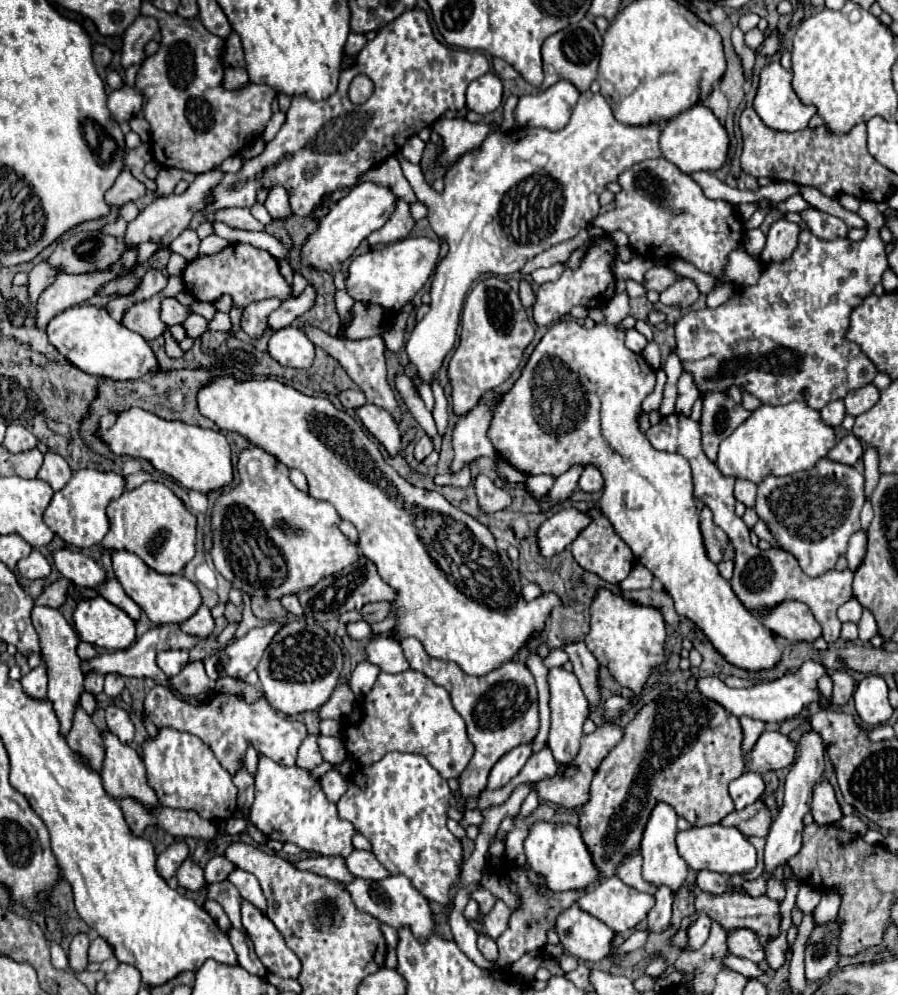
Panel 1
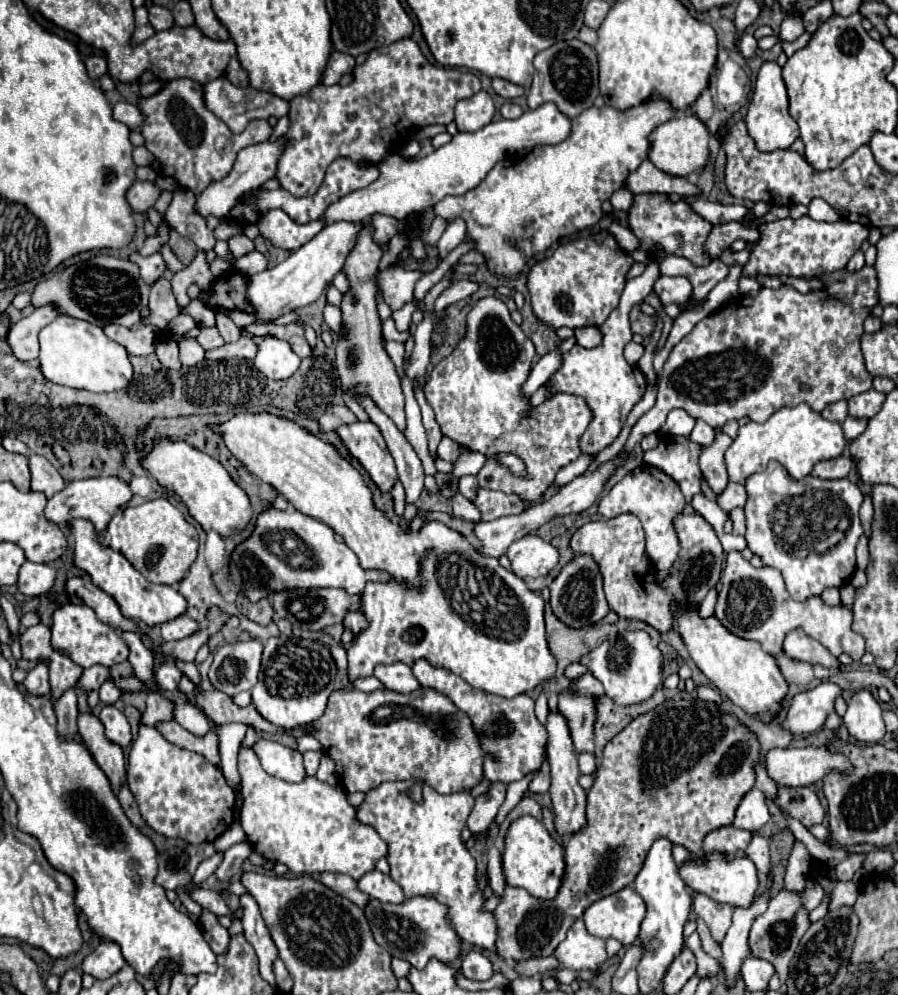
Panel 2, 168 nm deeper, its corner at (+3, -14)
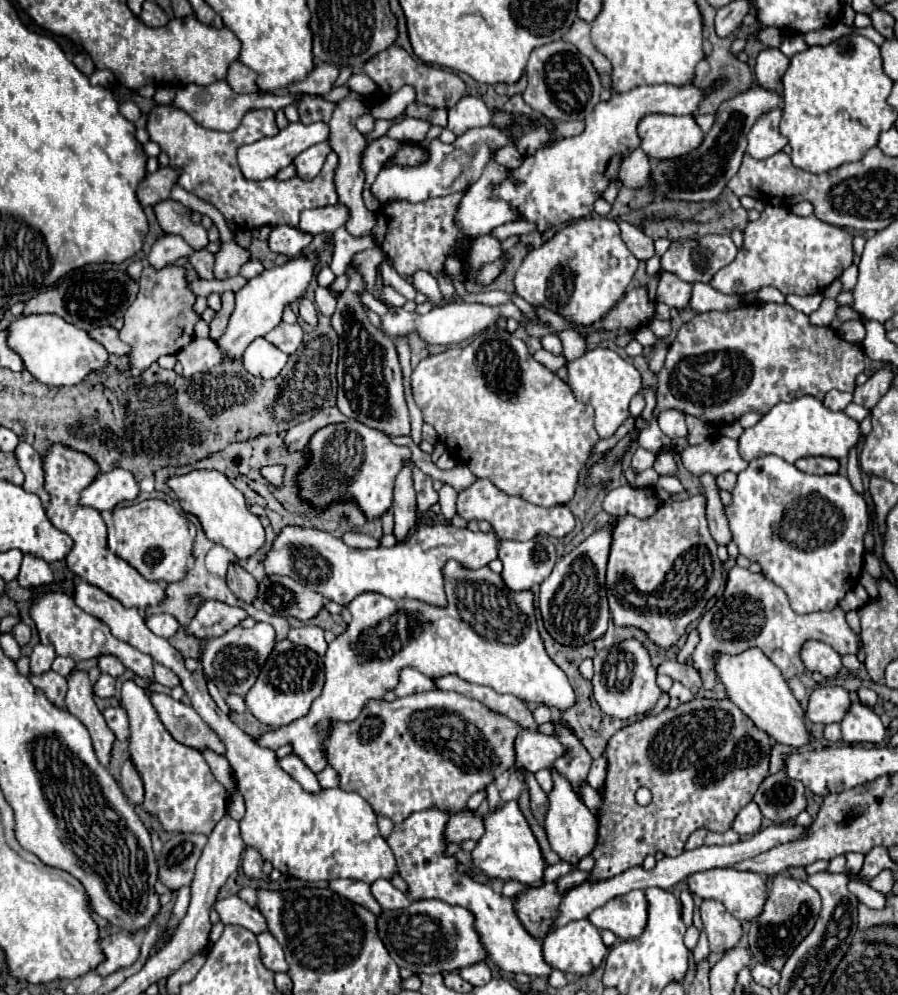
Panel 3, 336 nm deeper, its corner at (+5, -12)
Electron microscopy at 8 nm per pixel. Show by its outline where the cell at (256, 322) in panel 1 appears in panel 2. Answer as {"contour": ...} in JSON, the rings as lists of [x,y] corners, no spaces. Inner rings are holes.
{"contour":[[[222,312],[216,314],[216,328],[222,334],[224,342],[236,342],[240,338],[240,328]]]}

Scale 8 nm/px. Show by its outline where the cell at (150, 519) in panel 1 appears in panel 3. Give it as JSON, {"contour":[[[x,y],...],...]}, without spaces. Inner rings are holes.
{"contour":[[[144,500],[113,510],[113,526],[108,530],[109,549],[134,566],[146,580],[170,584],[182,580],[186,562],[192,556],[196,528],[174,506],[164,500]]]}

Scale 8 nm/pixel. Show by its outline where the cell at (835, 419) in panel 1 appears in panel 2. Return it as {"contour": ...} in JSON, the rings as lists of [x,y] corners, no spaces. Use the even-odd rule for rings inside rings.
{"contour":[[[840,400],[840,402],[828,404],[828,406],[822,410],[822,416],[824,416],[826,420],[832,420],[832,422],[844,422],[844,418],[848,416],[848,402],[846,402],[846,400]]]}

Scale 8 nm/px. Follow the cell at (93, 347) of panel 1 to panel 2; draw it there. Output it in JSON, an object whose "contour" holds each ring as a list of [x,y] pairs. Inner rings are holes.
{"contour":[[[66,314],[54,318],[40,332],[40,372],[54,384],[82,388],[88,392],[114,392],[132,380],[132,364],[124,346],[112,342],[102,328],[80,322]]]}

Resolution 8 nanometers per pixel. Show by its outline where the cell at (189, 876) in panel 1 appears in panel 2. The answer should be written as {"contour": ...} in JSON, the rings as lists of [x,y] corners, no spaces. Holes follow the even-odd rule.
{"contour":[[[194,888],[194,890],[190,892],[190,896],[192,896],[192,900],[196,900],[202,908],[208,908],[208,910],[214,912],[216,916],[230,916],[230,918],[232,918],[232,914],[234,914],[234,918],[242,918],[242,908],[238,908],[236,912],[228,910],[226,902],[222,900],[222,896],[220,896],[218,892]]]}

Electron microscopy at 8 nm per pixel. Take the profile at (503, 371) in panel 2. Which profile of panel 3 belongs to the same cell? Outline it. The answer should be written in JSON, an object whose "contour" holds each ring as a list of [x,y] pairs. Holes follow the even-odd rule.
{"contour":[[[492,326],[484,332],[480,332],[480,336],[476,336],[472,340],[472,344],[468,346],[458,346],[458,348],[448,348],[440,354],[434,354],[434,356],[428,356],[424,358],[412,372],[412,390],[414,390],[414,400],[418,404],[418,408],[422,410],[422,416],[424,416],[424,422],[434,426],[434,430],[438,432],[438,438],[440,442],[448,448],[448,452],[462,464],[466,464],[472,474],[476,478],[488,478],[498,490],[502,490],[504,494],[512,494],[512,496],[520,496],[524,498],[526,502],[530,504],[536,504],[536,506],[558,506],[558,504],[566,504],[572,500],[574,496],[574,490],[576,490],[576,484],[578,484],[578,472],[586,466],[586,460],[590,456],[590,450],[592,446],[598,442],[598,434],[594,430],[594,424],[592,424],[592,408],[584,402],[578,402],[572,394],[572,390],[568,388],[566,382],[562,382],[554,372],[550,372],[548,368],[544,368],[542,364],[538,364],[526,342],[524,340],[518,340],[514,334],[510,334],[508,330],[504,328],[498,328],[498,326]]]}

